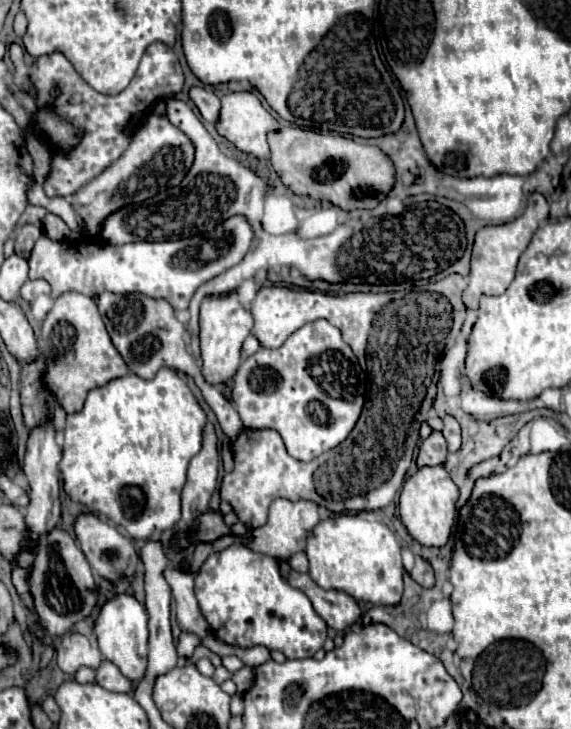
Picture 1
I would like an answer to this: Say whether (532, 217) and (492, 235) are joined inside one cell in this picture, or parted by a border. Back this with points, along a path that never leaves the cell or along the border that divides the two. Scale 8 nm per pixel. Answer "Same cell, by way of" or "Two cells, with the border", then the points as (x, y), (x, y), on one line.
Same cell, by way of (515, 233)

